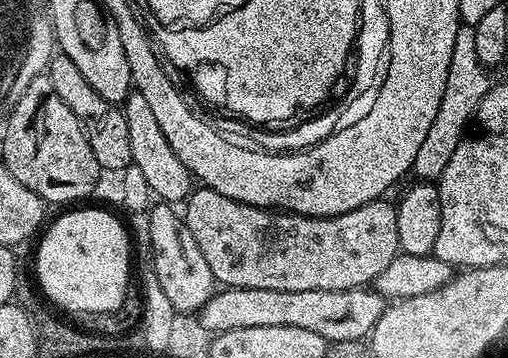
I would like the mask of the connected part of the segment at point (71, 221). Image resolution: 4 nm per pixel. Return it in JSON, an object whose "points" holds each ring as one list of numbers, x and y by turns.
{"points":[[82,207,64,210,67,212,42,232,43,240,35,251,33,268,38,290,44,296,47,294,57,306,78,311,80,316,118,312,129,290,127,282,131,279,128,228,125,223,123,228,117,216,99,207]]}

